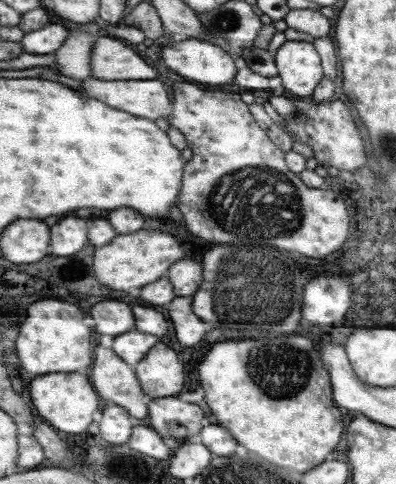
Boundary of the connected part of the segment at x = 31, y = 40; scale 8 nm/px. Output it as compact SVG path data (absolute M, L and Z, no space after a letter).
M52 23L43 30L28 33L23 46L31 54L53 54L67 43L71 34L72 31L62 24Z

